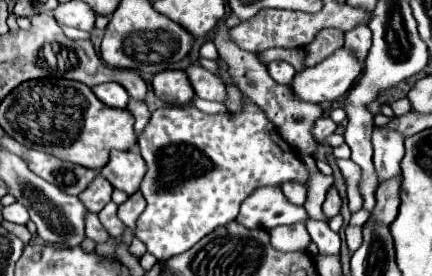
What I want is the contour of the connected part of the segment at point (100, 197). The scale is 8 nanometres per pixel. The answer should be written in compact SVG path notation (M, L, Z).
M98 175L78 197L90 209L90 213L98 213L110 201L110 195L112 195L112 185L102 175Z

